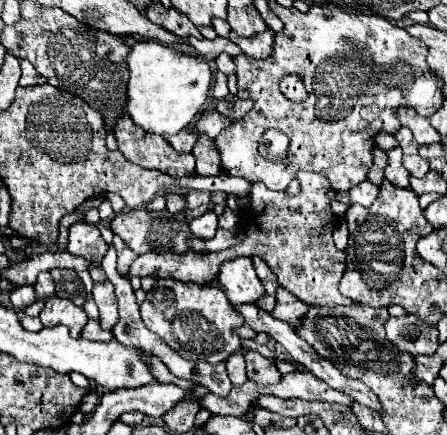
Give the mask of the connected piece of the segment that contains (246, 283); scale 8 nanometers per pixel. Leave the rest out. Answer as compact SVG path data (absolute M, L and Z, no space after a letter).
M249 257L225 261L219 269L219 283L231 303L257 303L265 293Z

